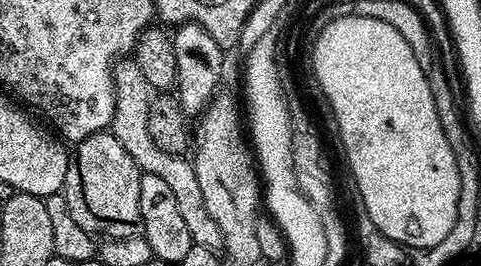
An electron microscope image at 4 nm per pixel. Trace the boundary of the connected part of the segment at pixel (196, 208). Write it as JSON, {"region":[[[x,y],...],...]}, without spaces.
{"region":[[[123,58],[116,63],[114,74],[115,113],[109,131],[117,138],[117,142],[121,142],[121,146],[125,146],[129,158],[137,162],[140,173],[157,174],[157,178],[169,182],[173,195],[177,197],[181,219],[189,230],[191,243],[214,250],[222,249],[221,230],[217,230],[217,222],[213,222],[205,206],[205,198],[201,195],[201,182],[197,182],[194,163],[186,155],[165,154],[165,150],[161,150],[157,142],[153,142],[153,134],[149,132],[149,110],[153,89],[149,86],[149,82],[145,82],[145,74],[141,74],[141,66],[137,66],[133,58]]]}

